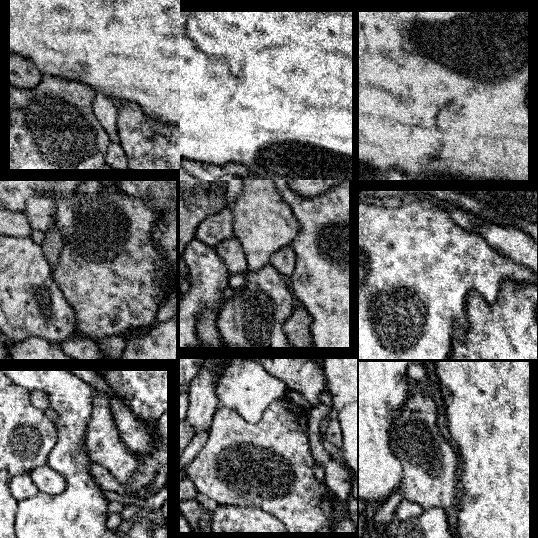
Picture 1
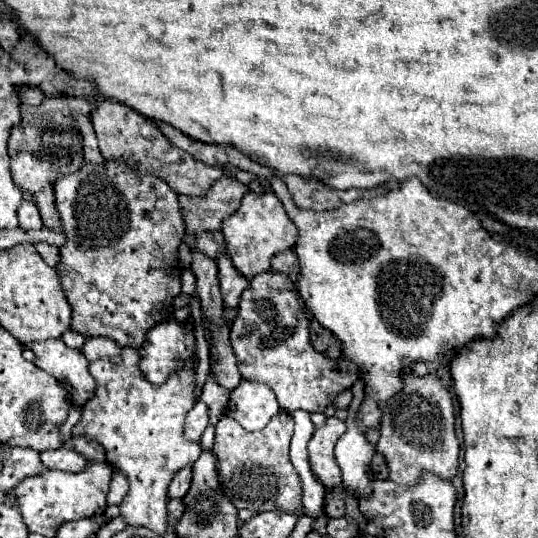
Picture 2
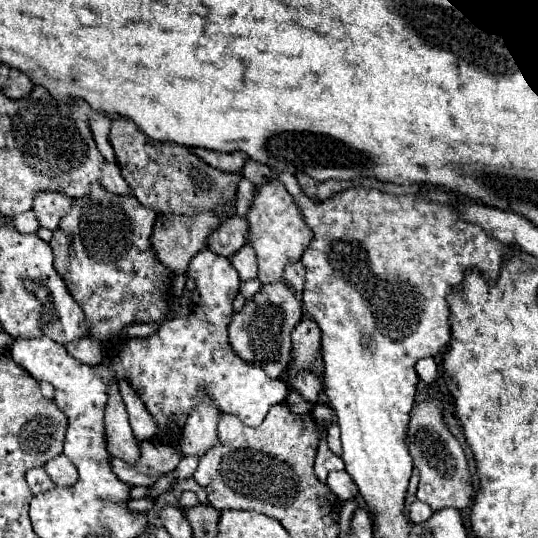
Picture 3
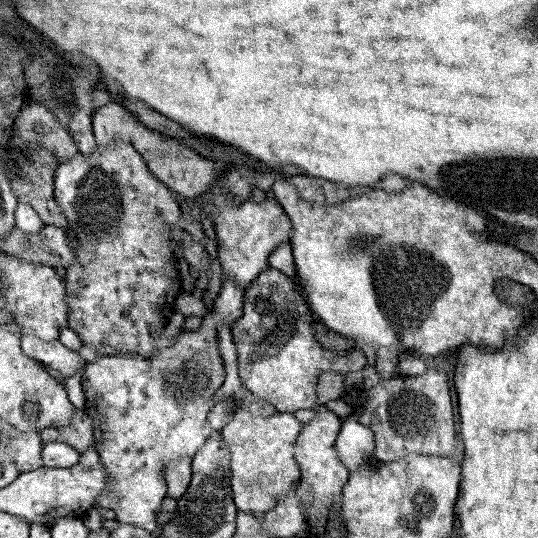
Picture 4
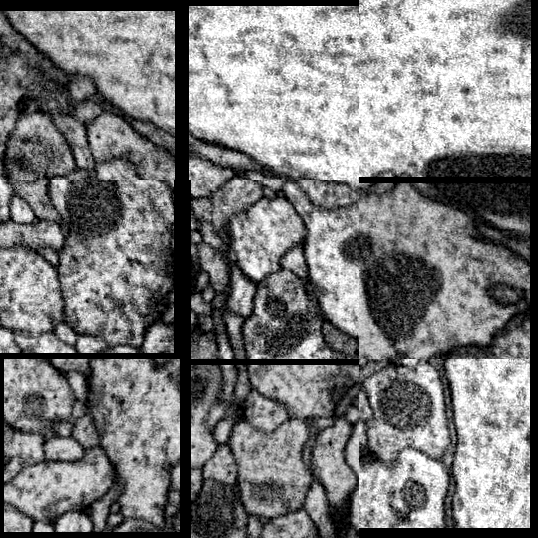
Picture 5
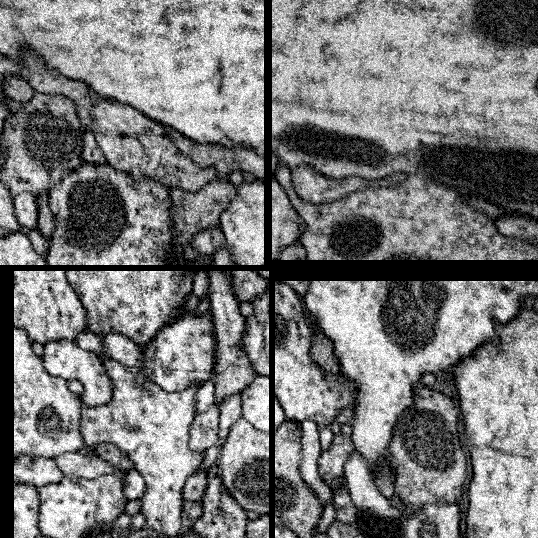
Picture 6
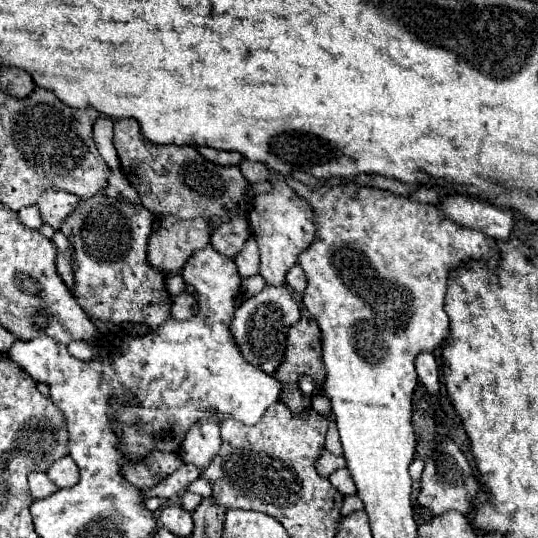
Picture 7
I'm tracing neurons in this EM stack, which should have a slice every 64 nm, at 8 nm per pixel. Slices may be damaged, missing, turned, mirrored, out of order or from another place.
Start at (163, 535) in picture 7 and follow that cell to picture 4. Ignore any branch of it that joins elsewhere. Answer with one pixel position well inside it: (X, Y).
(145, 412)

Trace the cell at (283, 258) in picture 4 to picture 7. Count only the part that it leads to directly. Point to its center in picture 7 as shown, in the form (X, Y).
(296, 278)

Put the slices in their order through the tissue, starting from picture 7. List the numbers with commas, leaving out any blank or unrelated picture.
7, 3, 1, 6, 2, 5, 4

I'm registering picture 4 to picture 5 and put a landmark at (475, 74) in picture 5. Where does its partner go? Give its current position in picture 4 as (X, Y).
(483, 77)

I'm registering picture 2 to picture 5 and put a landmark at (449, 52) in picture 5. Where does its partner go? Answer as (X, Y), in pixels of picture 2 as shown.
(457, 55)

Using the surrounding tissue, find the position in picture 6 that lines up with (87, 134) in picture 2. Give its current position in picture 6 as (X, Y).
(81, 129)

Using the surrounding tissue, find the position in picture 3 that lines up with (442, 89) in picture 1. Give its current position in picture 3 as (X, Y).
(453, 77)

